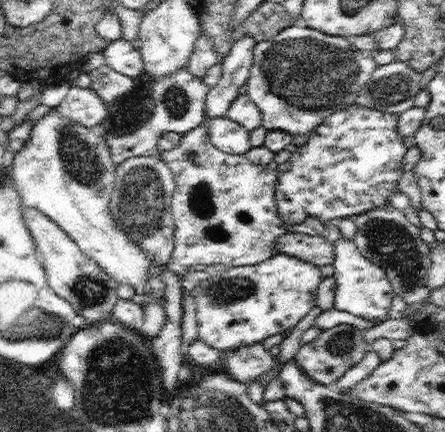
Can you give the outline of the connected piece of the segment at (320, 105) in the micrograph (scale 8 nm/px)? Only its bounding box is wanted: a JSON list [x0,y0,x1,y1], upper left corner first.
[244,25,374,135]

